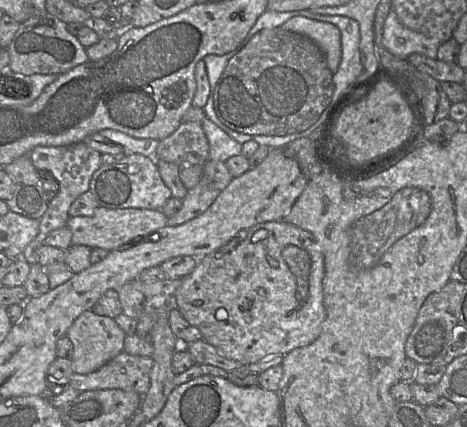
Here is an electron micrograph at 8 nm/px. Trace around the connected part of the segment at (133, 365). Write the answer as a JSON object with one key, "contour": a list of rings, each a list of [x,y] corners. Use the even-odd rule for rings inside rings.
{"contour":[[[120,353],[98,370],[88,374],[73,373],[69,384],[80,393],[90,390],[120,389],[144,396],[150,386],[153,359]]]}

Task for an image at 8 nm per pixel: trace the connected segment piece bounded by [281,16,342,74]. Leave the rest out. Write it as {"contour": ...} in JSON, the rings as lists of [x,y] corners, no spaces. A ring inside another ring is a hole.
{"contour":[[[302,16],[289,19],[281,27],[305,35],[315,42],[324,52],[330,71],[334,74],[338,70],[342,56],[341,32],[338,27]]]}

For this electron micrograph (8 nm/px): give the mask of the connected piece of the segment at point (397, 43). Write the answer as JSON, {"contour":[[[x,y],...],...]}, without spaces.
{"contour":[[[390,9],[383,26],[382,46],[396,57],[406,59],[418,53],[436,59],[442,42],[405,27],[395,11]]]}

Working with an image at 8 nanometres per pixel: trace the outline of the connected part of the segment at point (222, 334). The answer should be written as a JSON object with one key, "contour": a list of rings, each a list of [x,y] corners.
{"contour":[[[284,220],[267,221],[241,230],[225,245],[199,259],[194,270],[181,279],[181,284],[176,292],[177,310],[185,320],[200,330],[204,341],[214,346],[225,357],[242,364],[251,364],[267,356],[285,355],[295,348],[311,344],[318,338],[326,317],[323,304],[324,274],[324,256],[312,233]]]}

